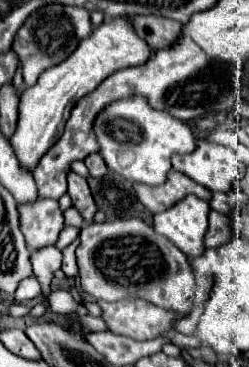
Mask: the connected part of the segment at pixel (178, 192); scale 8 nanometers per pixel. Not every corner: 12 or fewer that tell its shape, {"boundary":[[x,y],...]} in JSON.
{"boundary":[[172,170],[160,186],[134,184],[152,214],[168,210],[188,194],[210,200],[212,192]]}

